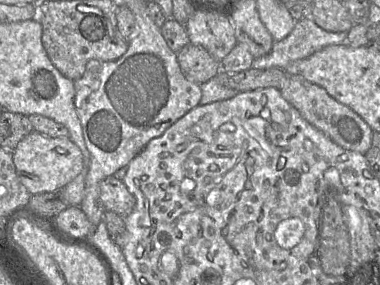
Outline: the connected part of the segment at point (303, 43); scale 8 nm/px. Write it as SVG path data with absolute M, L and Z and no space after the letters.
M306 16L295 22L292 32L286 38L274 41L267 55L254 58L251 68L285 70L290 63L307 58L324 47L341 45L346 42L346 32L326 31L318 26L310 16Z

